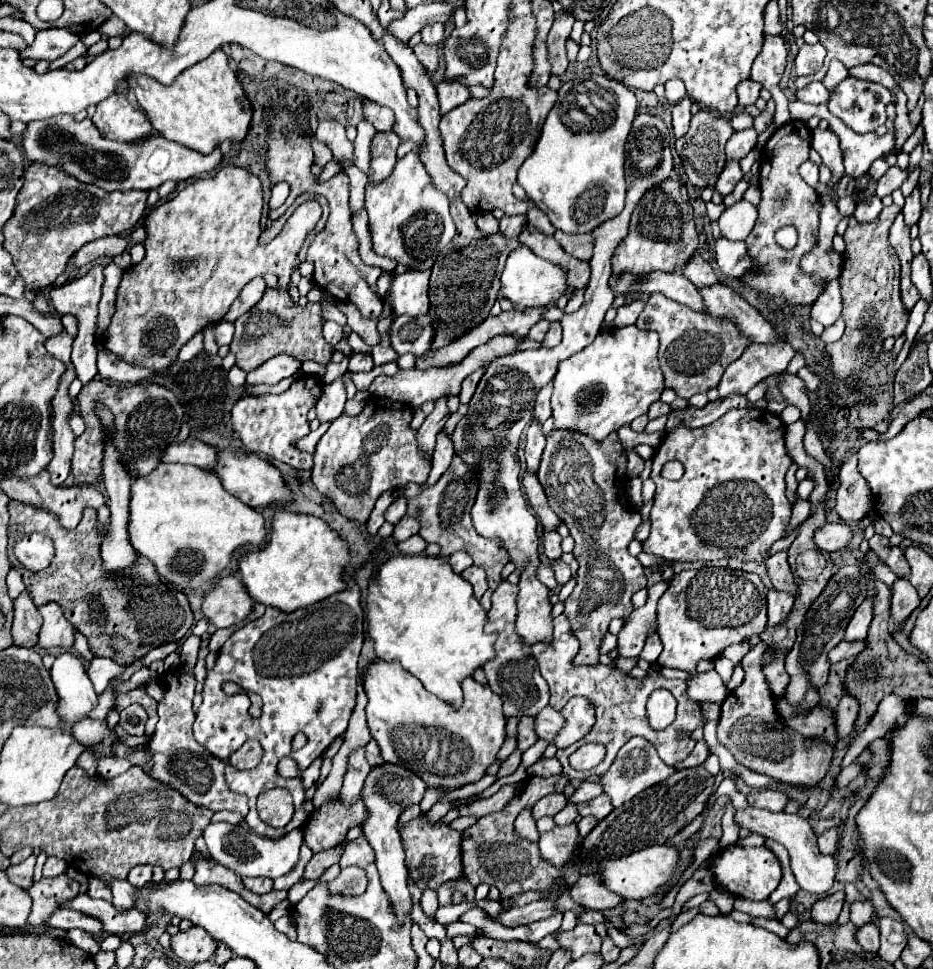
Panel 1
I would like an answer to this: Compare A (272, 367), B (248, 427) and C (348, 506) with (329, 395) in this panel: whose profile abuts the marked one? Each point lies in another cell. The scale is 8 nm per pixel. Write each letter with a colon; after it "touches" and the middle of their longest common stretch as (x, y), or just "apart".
A: apart
B: touches (320, 395)
C: touches (337, 417)

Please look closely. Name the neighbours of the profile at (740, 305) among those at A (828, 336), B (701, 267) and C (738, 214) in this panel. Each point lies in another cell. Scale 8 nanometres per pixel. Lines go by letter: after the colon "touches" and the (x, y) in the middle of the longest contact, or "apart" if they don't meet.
A: apart
B: touches (706, 285)
C: apart

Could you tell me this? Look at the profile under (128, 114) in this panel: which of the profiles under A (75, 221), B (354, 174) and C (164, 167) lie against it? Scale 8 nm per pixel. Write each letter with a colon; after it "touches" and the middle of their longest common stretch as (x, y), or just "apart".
A: apart
B: apart
C: touches (115, 139)

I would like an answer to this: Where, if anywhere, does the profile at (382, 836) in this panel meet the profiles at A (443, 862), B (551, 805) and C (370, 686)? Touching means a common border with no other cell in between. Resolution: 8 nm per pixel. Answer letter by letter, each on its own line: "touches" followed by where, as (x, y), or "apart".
A: touches (405, 855)
B: apart
C: touches (409, 770)

